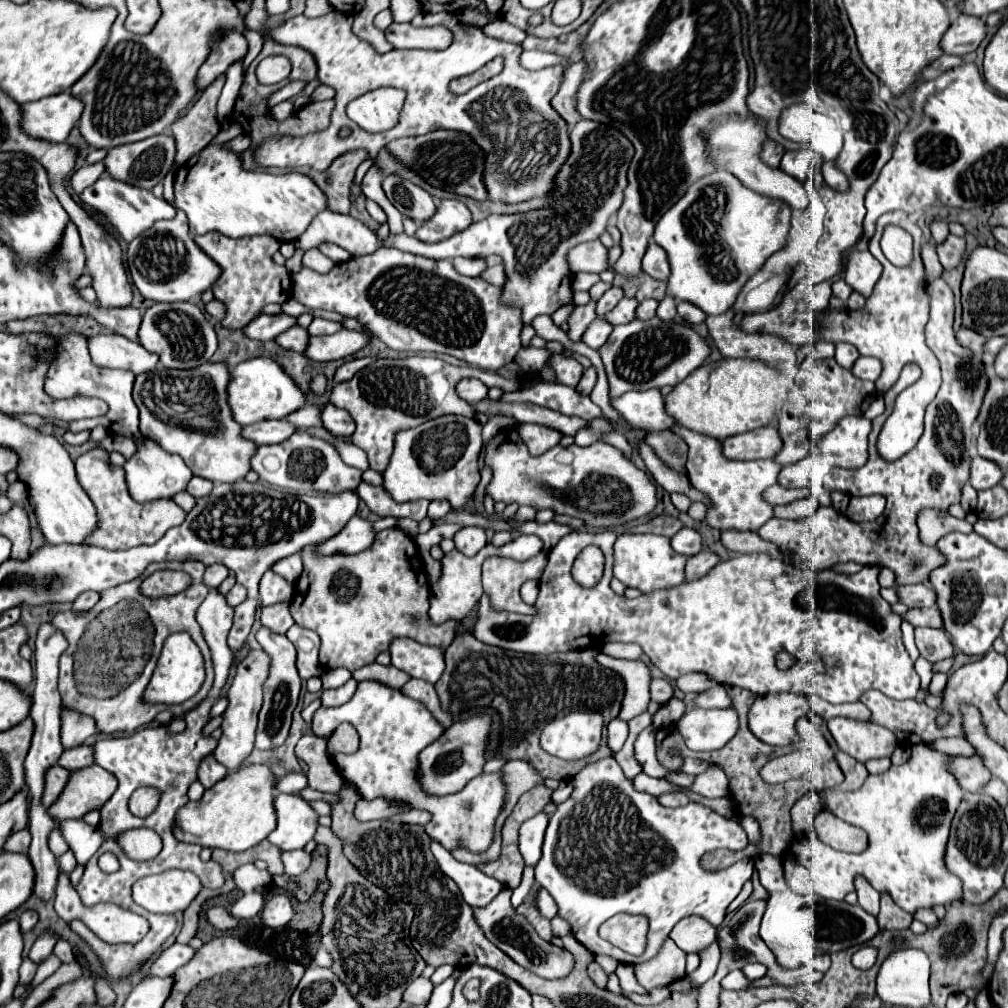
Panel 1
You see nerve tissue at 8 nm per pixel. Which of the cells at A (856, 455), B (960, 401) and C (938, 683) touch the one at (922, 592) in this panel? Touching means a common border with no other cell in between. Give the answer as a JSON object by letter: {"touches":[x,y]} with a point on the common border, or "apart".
{"A":"apart","B":{"touches":[912,584]},"C":"apart"}

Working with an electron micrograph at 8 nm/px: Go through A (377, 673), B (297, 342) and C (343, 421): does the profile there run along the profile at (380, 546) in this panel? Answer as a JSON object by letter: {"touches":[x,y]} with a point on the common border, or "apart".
{"A":{"touches":[363,666]},"B":"apart","C":"apart"}

